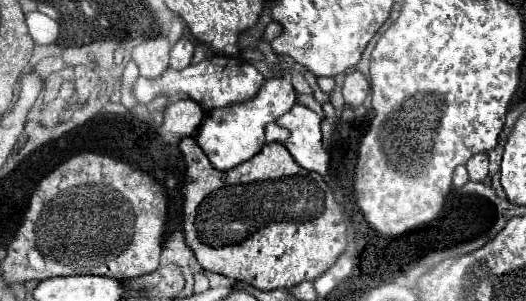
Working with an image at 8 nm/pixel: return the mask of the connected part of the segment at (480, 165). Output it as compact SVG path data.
M475 154L467 162L467 170L469 170L469 178L473 182L483 182L489 174L489 156L487 154Z

